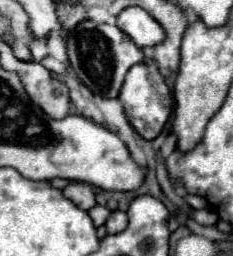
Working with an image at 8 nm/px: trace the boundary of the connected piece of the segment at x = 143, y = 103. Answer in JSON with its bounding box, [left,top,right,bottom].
[119,60,173,140]

